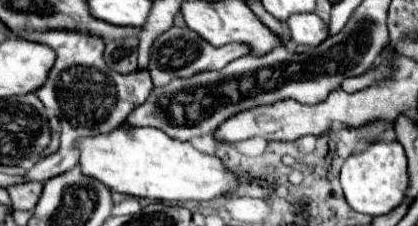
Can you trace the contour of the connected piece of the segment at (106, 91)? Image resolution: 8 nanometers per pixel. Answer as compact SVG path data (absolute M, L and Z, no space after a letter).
M24 30L16 34L18 38L40 42L50 46L56 52L56 62L48 72L46 82L36 90L36 96L42 104L58 116L62 122L62 146L56 154L40 160L32 170L26 172L26 182L46 182L58 174L64 174L76 166L76 150L72 150L72 142L82 138L84 134L104 134L104 130L114 130L124 124L128 114L144 104L152 86L152 78L148 70L136 70L132 74L118 74L108 68L104 62L104 38L92 32L80 30L46 30L46 32L30 32Z

